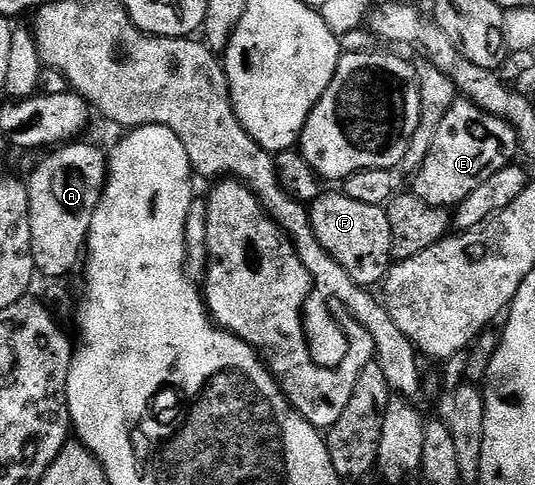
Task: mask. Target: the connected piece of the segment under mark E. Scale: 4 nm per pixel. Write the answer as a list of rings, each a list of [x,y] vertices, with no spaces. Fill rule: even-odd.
[[[458,99],[451,111],[443,115],[443,123],[439,123],[439,129],[435,131],[427,157],[412,174],[411,192],[428,205],[440,209],[455,207],[467,199],[475,187],[491,179],[495,171],[503,171],[505,165],[514,164],[516,157],[513,156],[518,156],[518,153],[517,133],[508,121],[487,112],[471,100]]]

